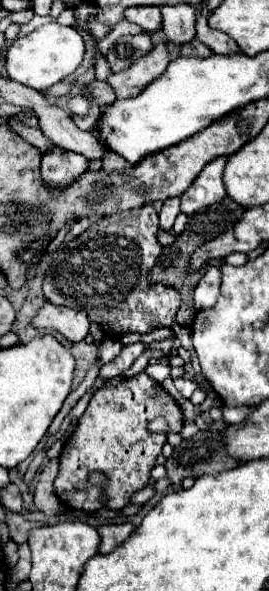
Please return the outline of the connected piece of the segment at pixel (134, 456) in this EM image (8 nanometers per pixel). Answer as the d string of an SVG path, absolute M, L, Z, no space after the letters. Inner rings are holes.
M145 372L129 380L121 380L115 386L99 388L91 396L89 406L79 418L75 432L61 450L59 474L55 478L55 494L59 496L59 500L67 508L81 512L97 512L101 508L125 508L131 502L131 496L147 486L157 456L167 442L167 434L147 432L147 424L159 416L167 420L169 432L181 432L185 424L181 406L171 394L163 390L161 384L157 384ZM91 472L105 474L105 488L99 488L89 482Z

